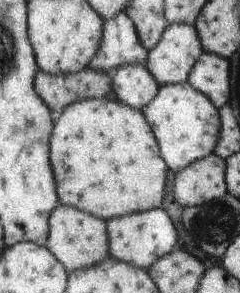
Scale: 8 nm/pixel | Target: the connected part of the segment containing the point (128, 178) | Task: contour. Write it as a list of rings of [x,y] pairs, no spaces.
[[[103,97],[79,100],[68,105],[54,120],[49,155],[57,197],[61,205],[65,207],[75,205],[79,211],[89,211],[103,221],[123,217],[135,211],[161,207],[168,167],[161,157],[157,140],[142,111],[131,109],[119,103],[119,100],[109,101]]]

